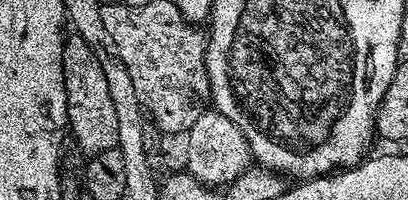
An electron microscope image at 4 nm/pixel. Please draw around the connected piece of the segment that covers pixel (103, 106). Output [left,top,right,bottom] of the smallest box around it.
[62,33,118,157]

